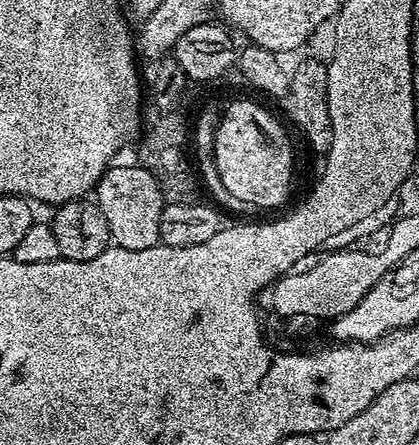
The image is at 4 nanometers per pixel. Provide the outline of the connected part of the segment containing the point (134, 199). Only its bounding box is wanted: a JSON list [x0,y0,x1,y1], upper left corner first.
[95,164,163,250]

